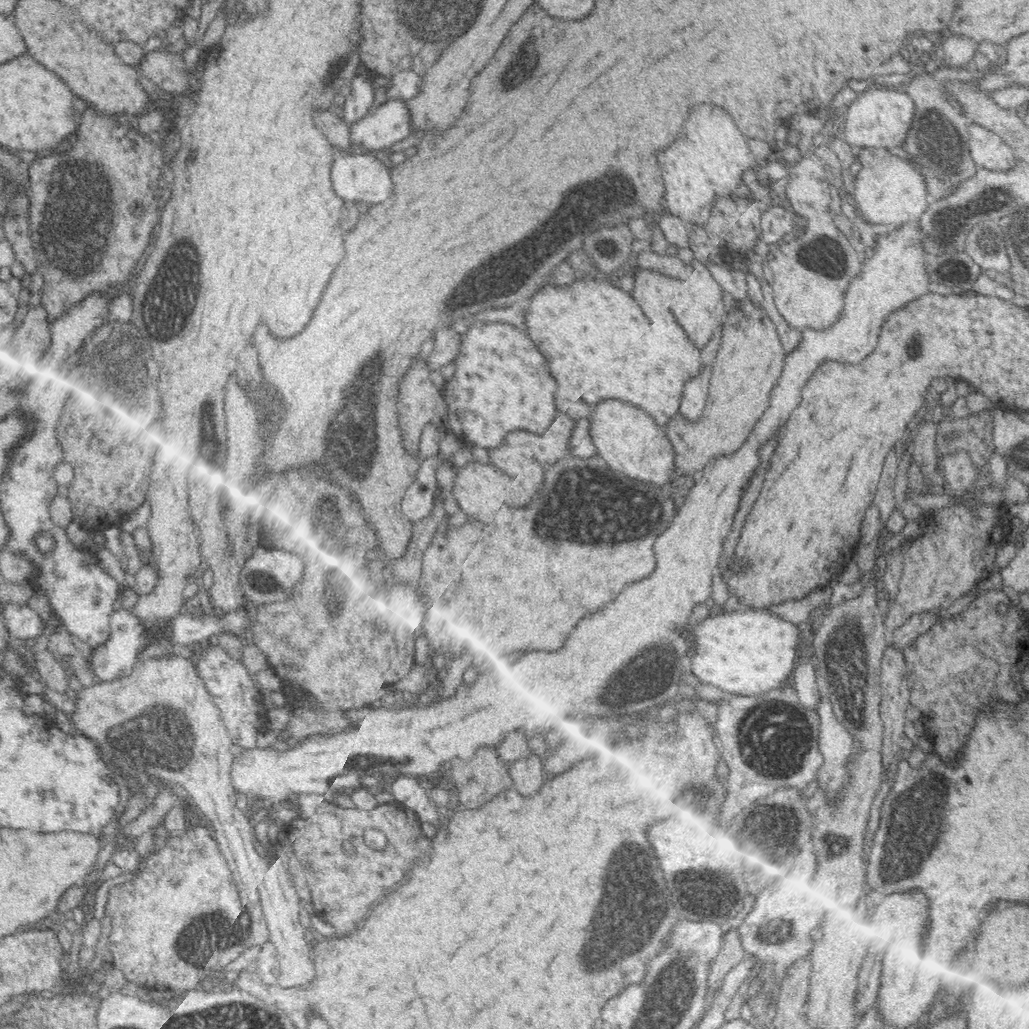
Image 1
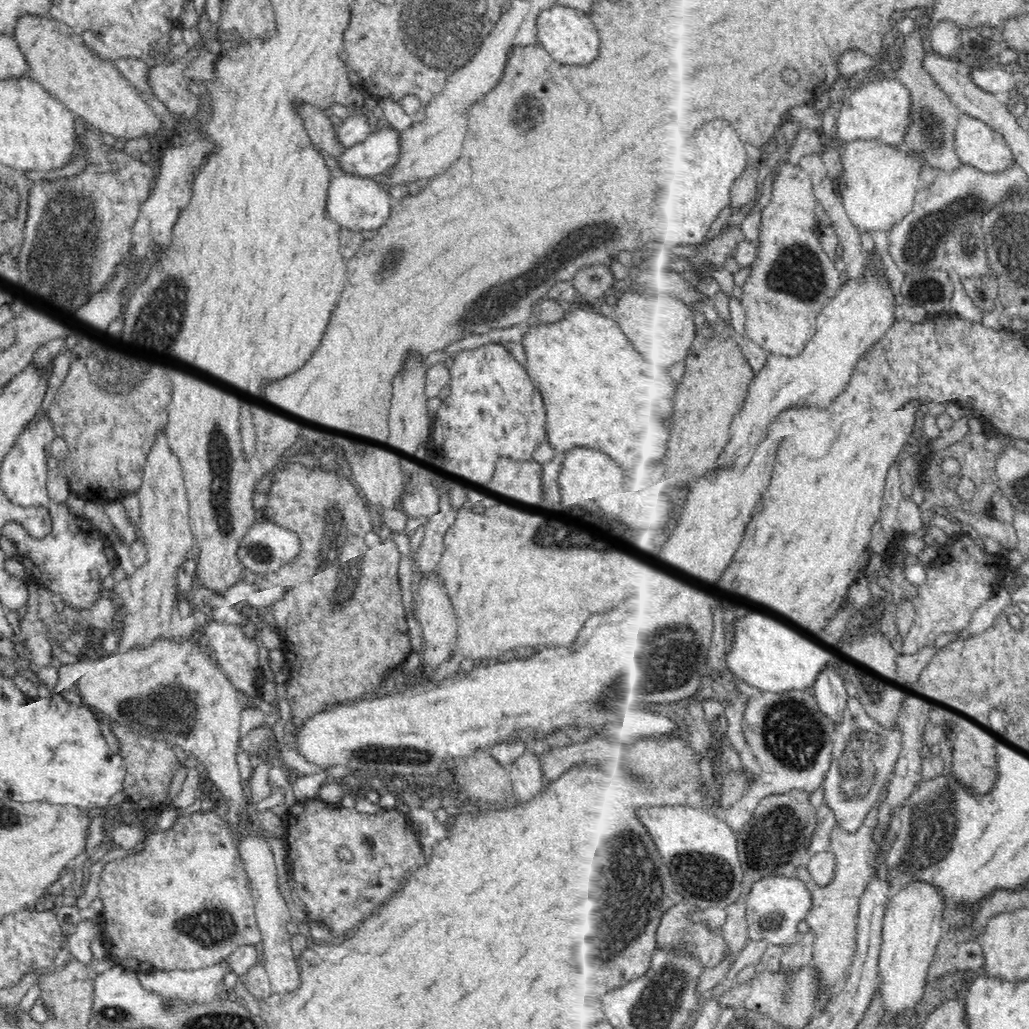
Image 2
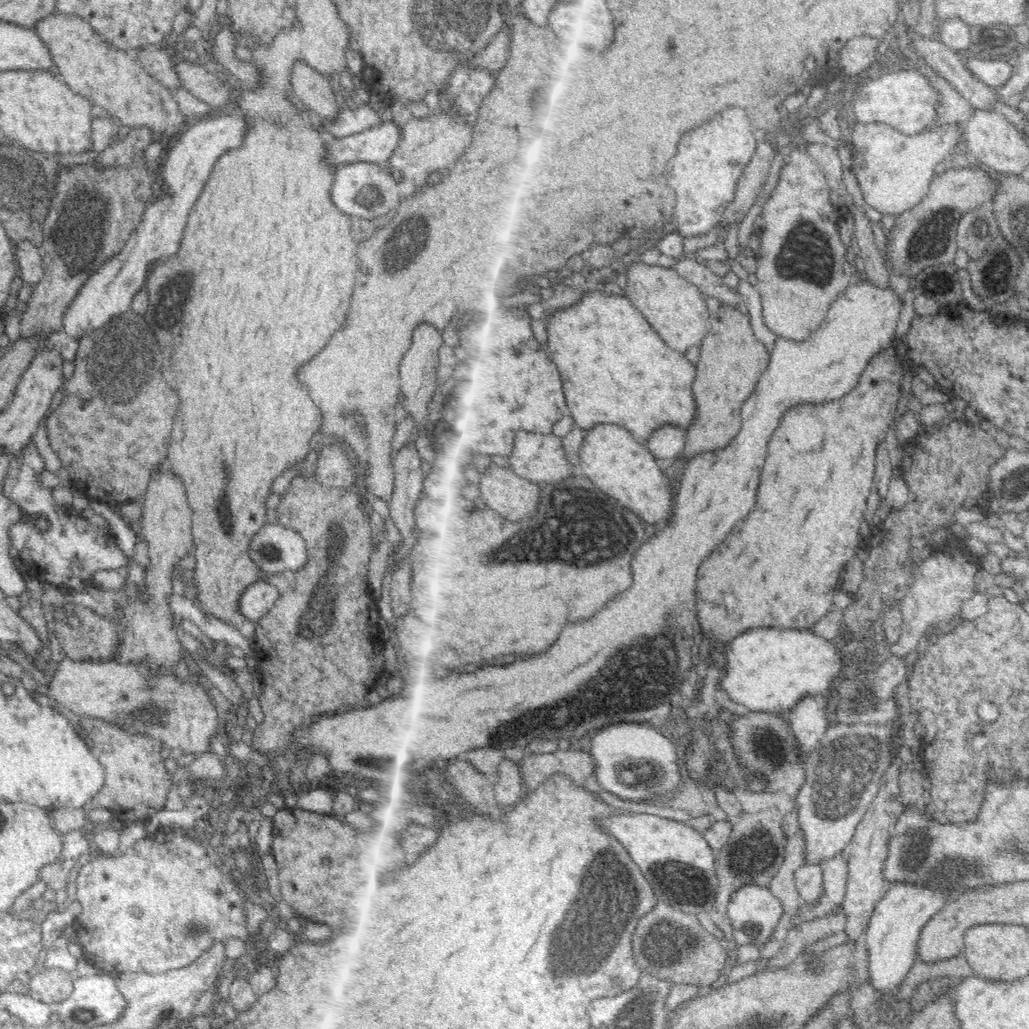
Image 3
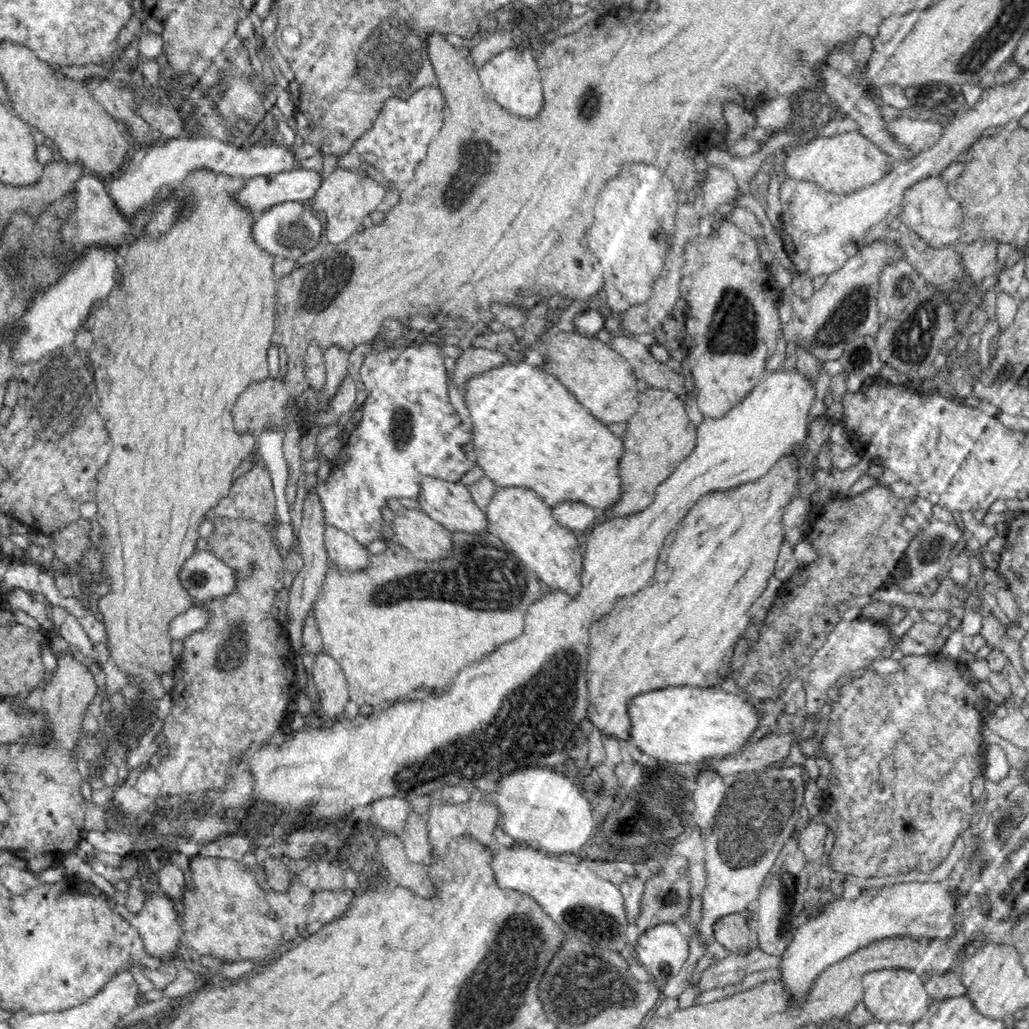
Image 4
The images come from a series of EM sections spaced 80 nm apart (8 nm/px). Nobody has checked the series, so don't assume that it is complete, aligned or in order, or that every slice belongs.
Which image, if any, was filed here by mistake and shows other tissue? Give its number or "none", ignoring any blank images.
none

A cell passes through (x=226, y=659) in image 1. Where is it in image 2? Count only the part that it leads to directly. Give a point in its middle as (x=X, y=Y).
(x=240, y=656)

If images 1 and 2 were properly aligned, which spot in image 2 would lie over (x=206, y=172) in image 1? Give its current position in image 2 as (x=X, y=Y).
(x=204, y=191)

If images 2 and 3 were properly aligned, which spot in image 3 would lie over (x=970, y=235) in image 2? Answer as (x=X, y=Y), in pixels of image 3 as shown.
(x=985, y=226)

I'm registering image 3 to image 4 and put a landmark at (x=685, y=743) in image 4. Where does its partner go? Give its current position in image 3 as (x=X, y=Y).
(x=783, y=687)

